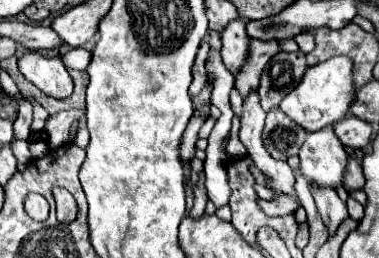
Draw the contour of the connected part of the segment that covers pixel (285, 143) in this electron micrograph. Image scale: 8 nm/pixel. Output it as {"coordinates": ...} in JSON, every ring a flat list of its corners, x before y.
{"coordinates":[[279,108,267,112,263,128,263,144,275,160,287,162,289,156,299,154,305,136,307,132,301,126,297,126,291,118,287,118]]}

